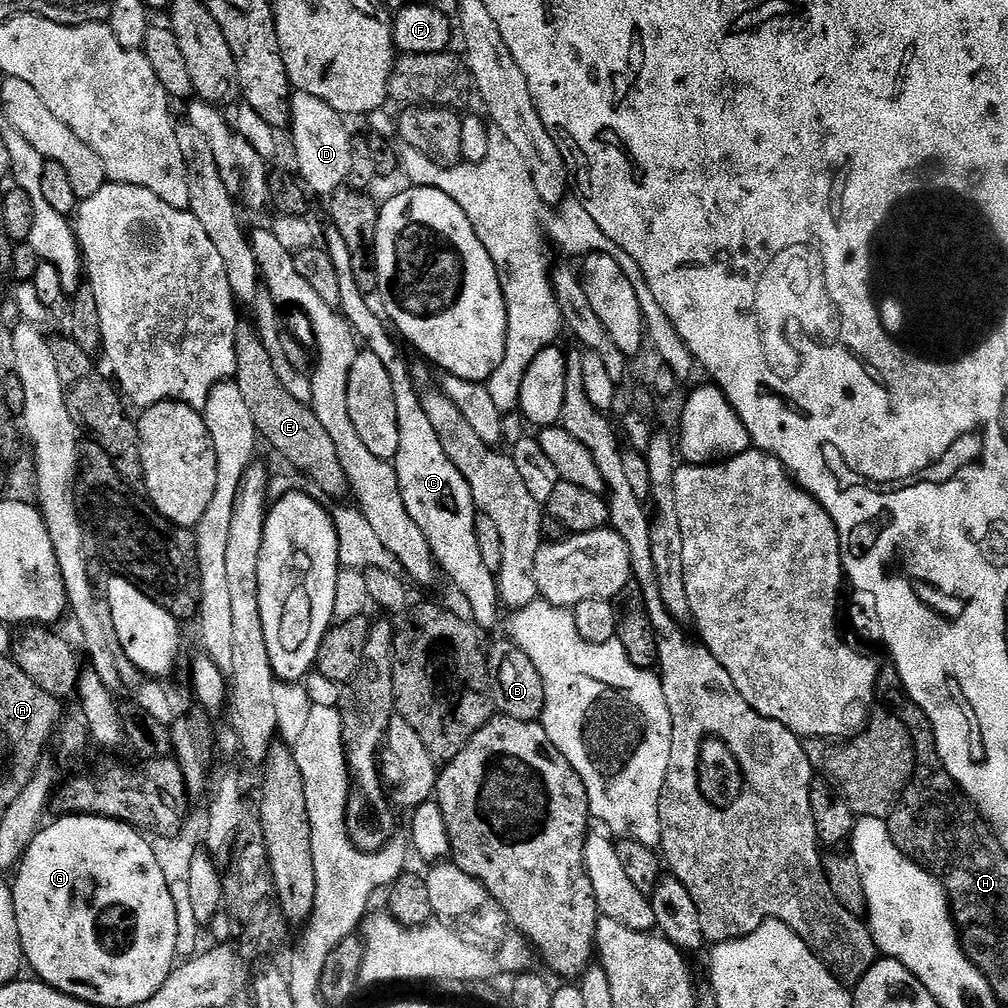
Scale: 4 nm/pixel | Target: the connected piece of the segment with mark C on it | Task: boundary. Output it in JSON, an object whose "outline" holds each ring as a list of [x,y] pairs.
{"outline":[[[331,226],[325,228],[322,240],[325,240],[323,243],[326,245],[328,257],[332,259],[332,265],[338,274],[339,311],[357,337],[361,341],[368,340],[367,351],[373,352],[382,362],[382,366],[386,366],[394,390],[394,406],[398,406],[398,454],[394,467],[398,486],[402,490],[402,502],[406,502],[406,514],[410,514],[410,518],[418,522],[418,530],[426,534],[426,542],[439,571],[443,575],[445,572],[452,579],[453,586],[464,595],[477,629],[492,628],[496,624],[496,615],[502,612],[502,608],[496,593],[493,569],[488,568],[486,562],[482,562],[482,554],[478,550],[478,509],[472,501],[468,483],[462,478],[458,466],[454,466],[454,462],[446,458],[446,450],[442,450],[438,434],[434,434],[434,430],[429,428],[423,401],[418,392],[416,396],[412,389],[406,364],[399,348],[392,341],[393,333],[382,319],[381,313],[368,305],[368,300],[356,281],[359,279],[357,273],[352,271],[352,255],[350,250],[346,250],[346,242],[342,242],[342,234],[338,234],[338,230]]]}

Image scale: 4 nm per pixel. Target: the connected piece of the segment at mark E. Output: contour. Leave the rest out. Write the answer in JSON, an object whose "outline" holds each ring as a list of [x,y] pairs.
{"outline":[[[251,323],[236,325],[236,375],[234,382],[238,390],[242,390],[242,398],[250,410],[250,418],[254,418],[257,437],[264,440],[284,460],[289,460],[304,476],[312,479],[317,493],[325,492],[328,496],[340,500],[349,495],[348,479],[342,470],[342,462],[338,462],[338,450],[334,450],[334,441],[322,427],[322,422],[312,413],[309,405],[297,402],[278,382],[278,374],[274,374],[274,362],[270,362],[270,354],[266,354],[266,346],[256,333]]]}

